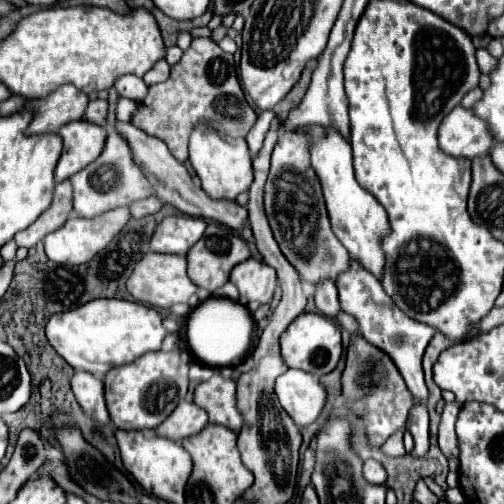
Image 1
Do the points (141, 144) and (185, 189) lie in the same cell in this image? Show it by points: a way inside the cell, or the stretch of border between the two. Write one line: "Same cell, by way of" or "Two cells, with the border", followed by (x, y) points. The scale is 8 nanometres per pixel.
Same cell, by way of (162, 166)

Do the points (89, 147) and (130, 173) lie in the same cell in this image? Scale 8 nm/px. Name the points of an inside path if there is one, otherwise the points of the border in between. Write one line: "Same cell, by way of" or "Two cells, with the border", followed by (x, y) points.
Two cells, with the border (70, 180), (75, 173), (82, 171), (103, 152), (109, 131)

